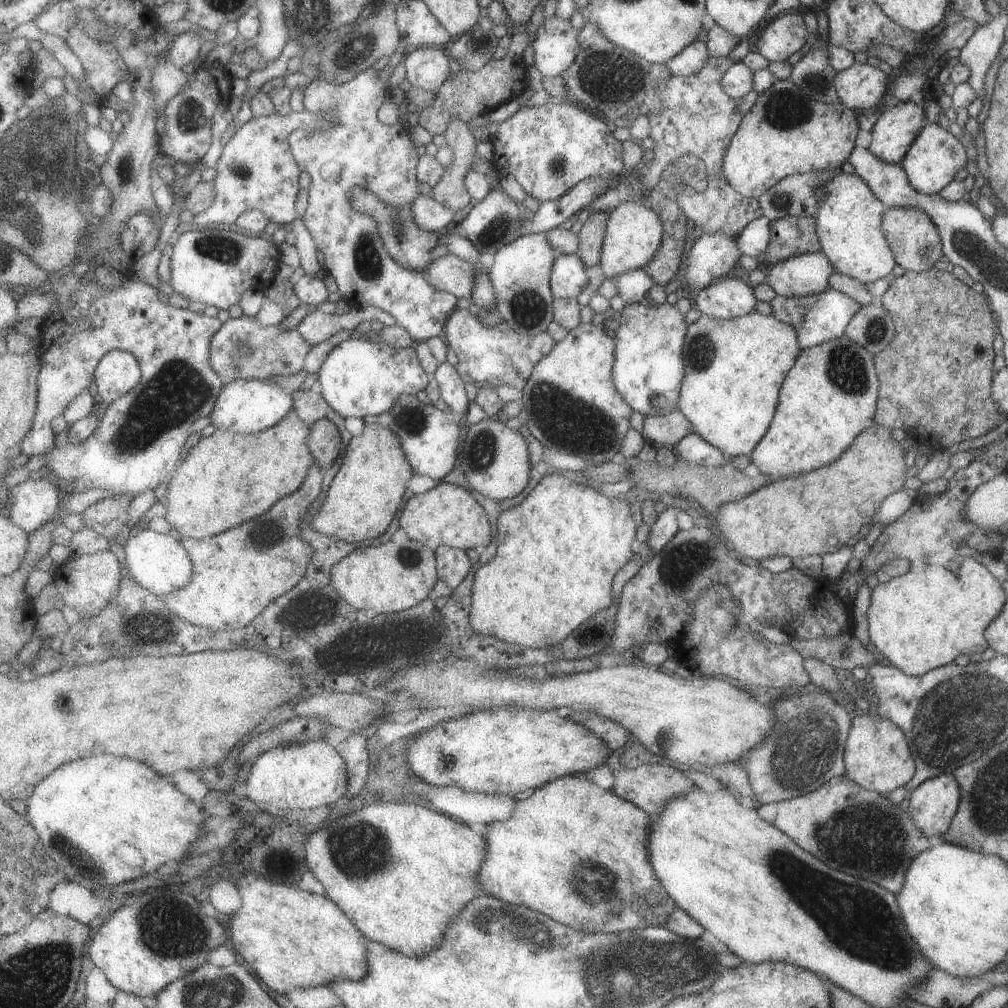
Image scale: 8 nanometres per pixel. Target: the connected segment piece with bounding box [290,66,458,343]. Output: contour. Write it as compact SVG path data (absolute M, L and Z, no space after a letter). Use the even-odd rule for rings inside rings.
M374 66L342 85L319 78L313 80L304 91L304 106L308 111L320 115L332 115L334 127L326 131L294 130L290 143L301 170L307 172L311 178L308 205L303 217L317 243L324 273L335 279L337 292L349 305L374 306L397 317L398 324L406 328L417 343L433 340L433 336L444 338L450 316L458 309L457 296L435 288L424 272L414 271L399 264L385 246L375 217L358 212L351 204L351 192L355 186L371 190L384 203L399 208L412 207L421 194L418 181L420 155L415 142L411 140L413 128L401 124L400 121L387 125L379 120L379 108L392 96L391 92L389 94L387 91L386 81L384 73Z

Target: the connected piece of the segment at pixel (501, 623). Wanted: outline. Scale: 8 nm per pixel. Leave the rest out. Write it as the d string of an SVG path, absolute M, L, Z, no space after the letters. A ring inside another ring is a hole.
M559 471L545 476L521 504L504 508L494 537L498 553L476 572L470 614L474 630L508 643L553 649L553 644L561 644L597 611L609 607L612 580L634 553L631 542L635 540L635 524L627 503L623 498L608 499L583 480Z

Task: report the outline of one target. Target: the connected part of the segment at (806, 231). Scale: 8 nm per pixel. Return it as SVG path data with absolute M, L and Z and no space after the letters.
M784 216L770 221L768 245L764 250L767 261L775 264L803 253L819 252L813 216Z

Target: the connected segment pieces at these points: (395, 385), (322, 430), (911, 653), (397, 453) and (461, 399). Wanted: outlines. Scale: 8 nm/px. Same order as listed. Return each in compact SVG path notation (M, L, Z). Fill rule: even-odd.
M349 338L335 346L318 374L322 395L345 418L391 411L401 396L415 396L426 390L432 377L421 366L415 346L398 349L385 340L372 342L363 338Z
M319 419L311 429L312 434L308 438L308 445L316 458L316 464L324 471L339 460L343 452L344 440L341 440L337 423L329 419Z
M973 557L959 559L956 575L941 565L921 561L911 563L905 574L893 577L886 583L877 583L870 590L867 618L871 650L880 660L897 667L906 675L921 676L928 670L953 662L956 656L969 657L982 653L988 647L984 628L1001 612L1005 601L1005 592L997 578Z
M368 424L365 433L353 436L349 441L340 470L332 480L324 504L311 526L320 533L353 544L371 538L379 539L395 520L409 479L415 474L401 437L389 426Z
M444 362L438 365L433 376L439 381L442 398L456 415L465 415L469 410L469 396L465 381L453 364Z

